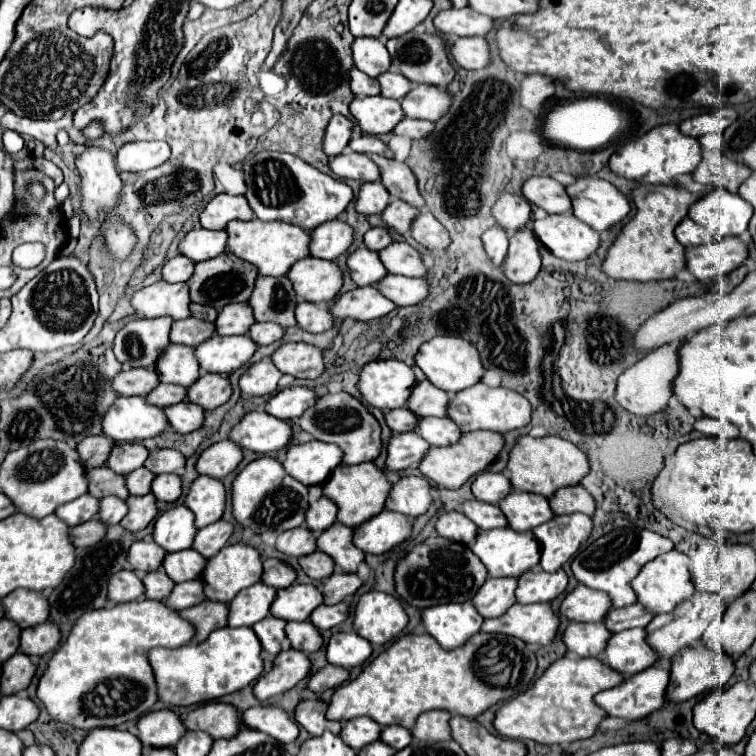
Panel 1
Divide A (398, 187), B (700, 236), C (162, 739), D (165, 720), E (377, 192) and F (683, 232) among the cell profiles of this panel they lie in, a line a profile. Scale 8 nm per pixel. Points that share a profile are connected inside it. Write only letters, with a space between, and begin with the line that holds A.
A
B F
C D
E

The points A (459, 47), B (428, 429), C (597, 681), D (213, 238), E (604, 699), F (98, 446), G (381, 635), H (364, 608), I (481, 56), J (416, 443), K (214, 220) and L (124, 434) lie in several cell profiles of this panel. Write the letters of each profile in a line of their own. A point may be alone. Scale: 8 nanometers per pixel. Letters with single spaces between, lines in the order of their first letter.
A I
B
C
D
E
F
G H
J
K
L

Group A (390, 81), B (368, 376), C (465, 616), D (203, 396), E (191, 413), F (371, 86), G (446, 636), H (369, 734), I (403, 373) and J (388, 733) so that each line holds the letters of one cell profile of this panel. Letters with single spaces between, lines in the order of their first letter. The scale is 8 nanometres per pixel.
A
B I
C G
D
E
F
H
J

